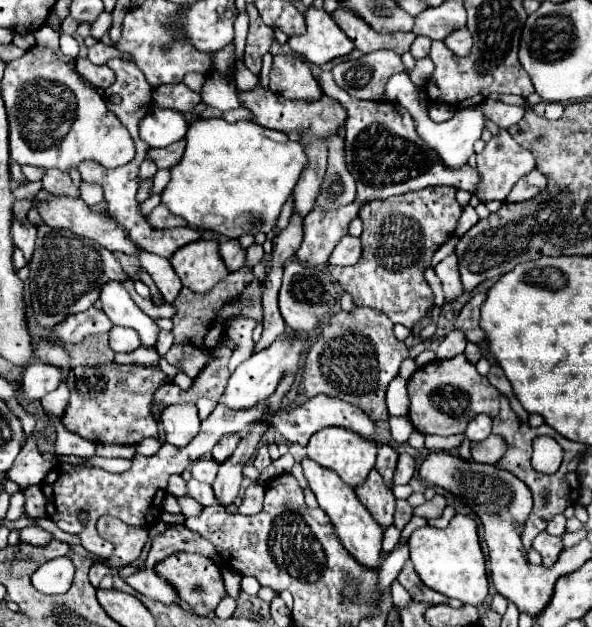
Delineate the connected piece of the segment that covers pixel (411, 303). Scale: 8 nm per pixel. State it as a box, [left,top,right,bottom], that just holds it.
[326,187,462,329]

